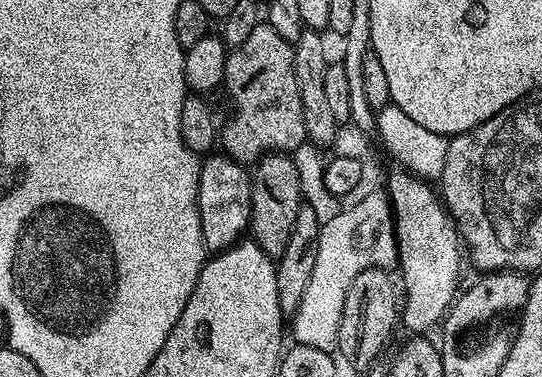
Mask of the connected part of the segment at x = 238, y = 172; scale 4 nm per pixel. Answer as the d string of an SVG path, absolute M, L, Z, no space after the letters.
M212 153L200 164L198 177L198 217L202 221L202 237L209 252L219 253L241 242L240 235L252 222L252 176L249 168L229 155Z

